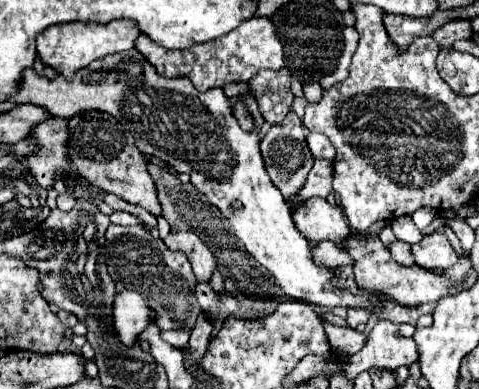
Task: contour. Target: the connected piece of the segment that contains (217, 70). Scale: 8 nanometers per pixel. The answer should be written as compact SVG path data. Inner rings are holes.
M259 16L243 20L237 28L233 28L233 32L227 32L225 36L205 44L195 44L189 50L169 50L149 40L145 34L139 34L135 48L157 68L161 76L189 76L195 88L201 92L231 82L249 82L263 68L279 70L283 66L283 48L277 40L275 28L269 18Z

